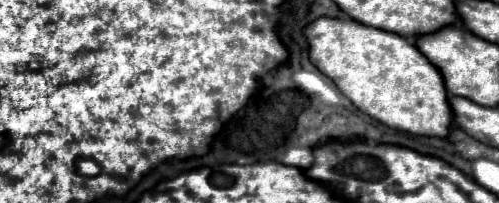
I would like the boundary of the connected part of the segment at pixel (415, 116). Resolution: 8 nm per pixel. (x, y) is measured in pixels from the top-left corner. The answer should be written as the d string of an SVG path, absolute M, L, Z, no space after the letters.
M321 16L307 24L303 28L303 34L309 42L309 60L313 66L317 66L325 76L329 76L335 86L365 114L371 118L409 134L421 134L421 136L439 136L445 138L449 134L449 124L453 120L453 114L449 110L447 102L447 90L443 86L443 78L439 70L417 50L413 42L407 38L385 32L373 26L365 26L355 20L341 20Z

